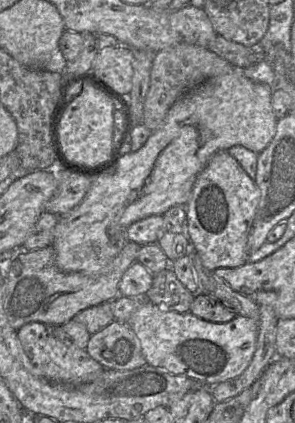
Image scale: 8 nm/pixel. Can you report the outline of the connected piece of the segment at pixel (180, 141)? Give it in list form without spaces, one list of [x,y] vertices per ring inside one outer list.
[[[243,69],[211,78],[178,99],[167,113],[163,124],[136,152],[123,154],[117,166],[92,178],[84,199],[70,212],[59,215],[54,228],[52,246],[56,265],[64,272],[80,272],[87,276],[100,276],[104,269],[121,252],[127,241],[127,229],[136,221],[152,215],[163,215],[174,206],[186,206],[191,198],[197,176],[211,157],[220,150],[235,145],[260,154],[272,141],[277,130],[277,118],[272,107],[273,89],[247,78]]]

